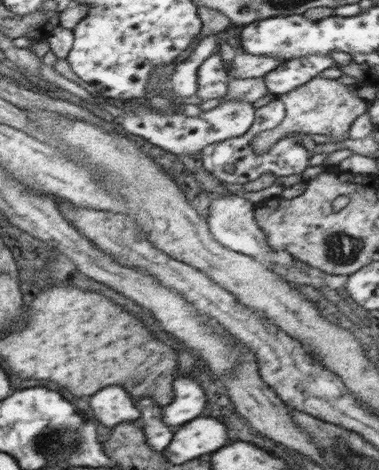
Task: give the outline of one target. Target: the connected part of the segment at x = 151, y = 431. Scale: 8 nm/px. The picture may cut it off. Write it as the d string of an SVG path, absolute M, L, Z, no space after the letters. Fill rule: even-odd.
M135 398L135 406L139 409L139 418L134 421L138 424L144 435L146 443L157 452L162 452L171 442L173 433L178 426L167 426L162 419L164 407L159 406L152 398Z

